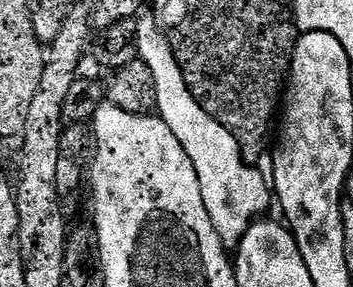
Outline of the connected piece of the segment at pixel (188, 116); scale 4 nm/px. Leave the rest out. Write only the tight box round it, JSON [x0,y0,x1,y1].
[138,17,272,248]

